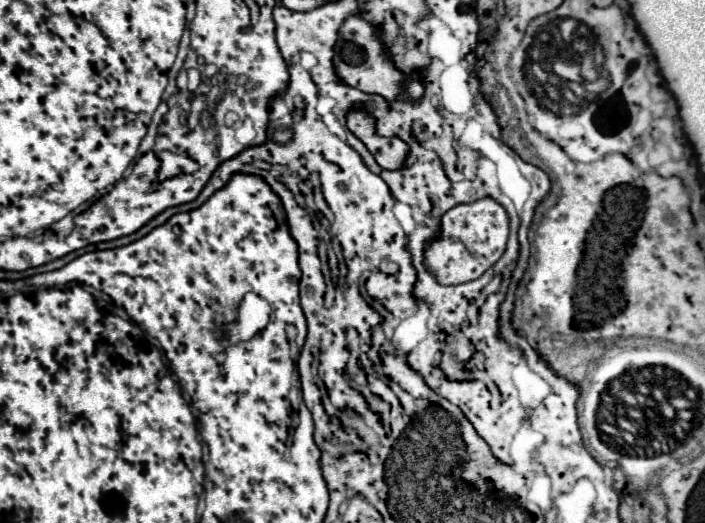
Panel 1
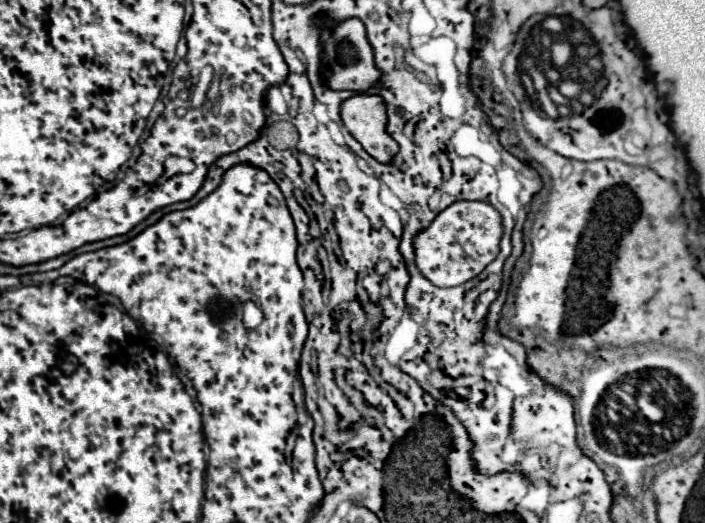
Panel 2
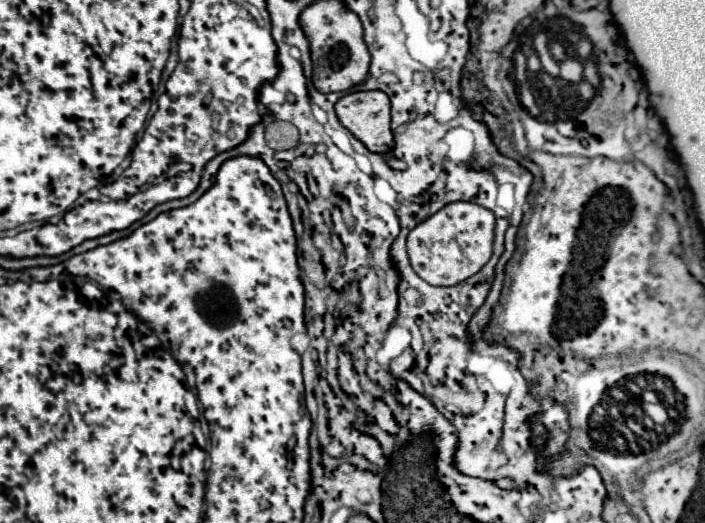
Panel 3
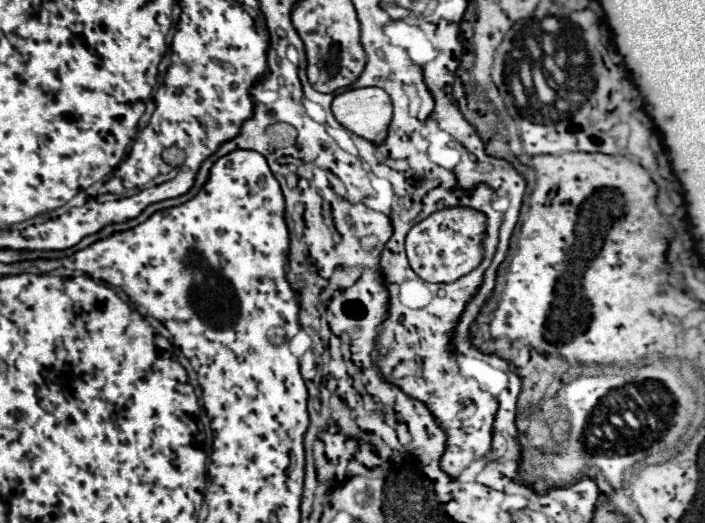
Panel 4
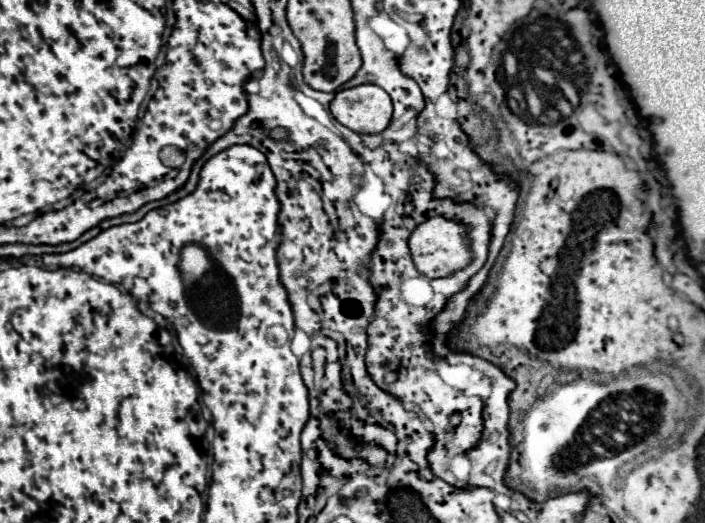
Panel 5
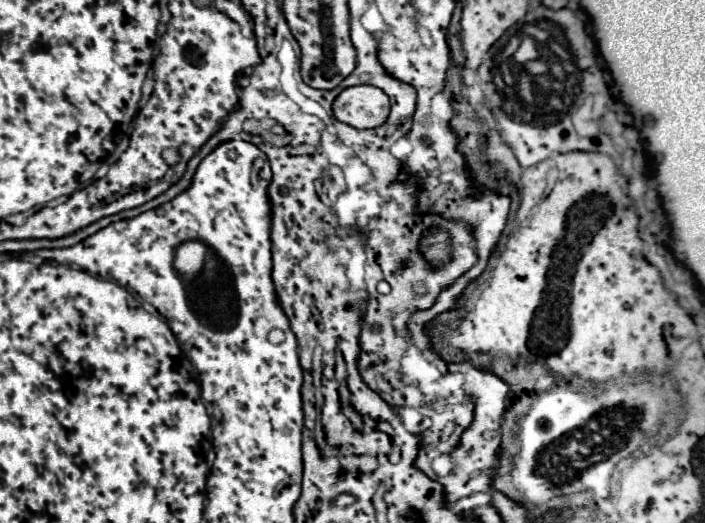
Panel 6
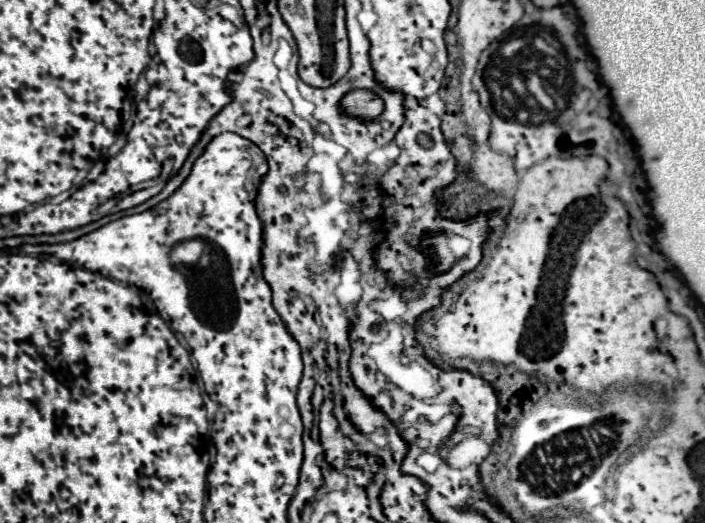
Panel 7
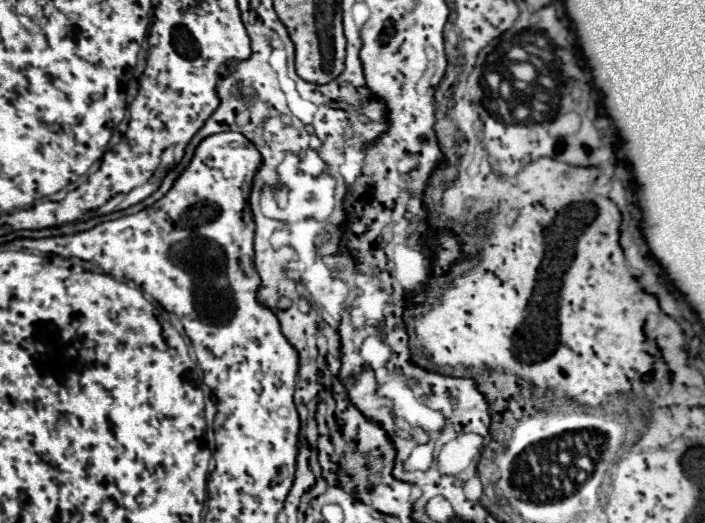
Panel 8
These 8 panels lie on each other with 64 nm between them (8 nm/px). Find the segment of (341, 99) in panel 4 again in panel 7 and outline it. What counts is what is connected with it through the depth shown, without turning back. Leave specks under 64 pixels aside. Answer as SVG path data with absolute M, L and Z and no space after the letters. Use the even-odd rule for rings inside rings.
M366 88L350 90L342 100L340 100L340 112L344 112L350 118L358 118L362 122L372 122L384 112L384 100Z

